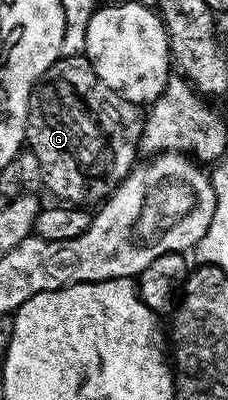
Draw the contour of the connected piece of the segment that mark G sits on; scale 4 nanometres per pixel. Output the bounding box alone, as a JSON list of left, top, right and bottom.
[26,54,144,204]

